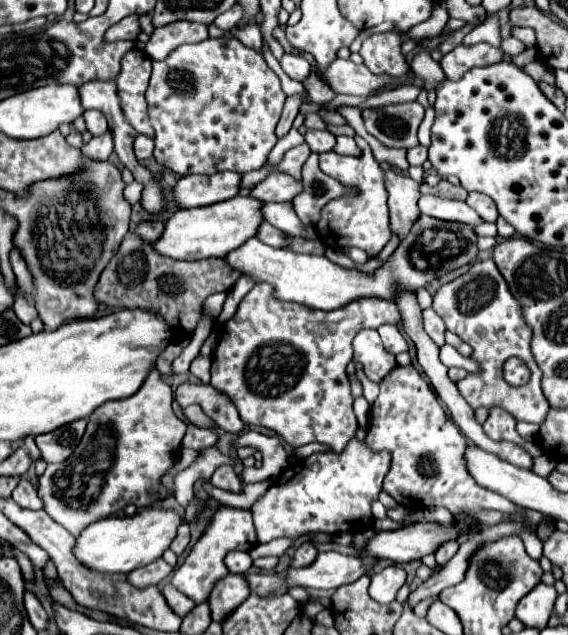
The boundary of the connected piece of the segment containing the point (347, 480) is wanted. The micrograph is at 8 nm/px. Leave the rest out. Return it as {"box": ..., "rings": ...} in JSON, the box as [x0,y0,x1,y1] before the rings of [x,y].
{"box":[252,438,390,542],"rings":[[[352,438],[342,452],[312,454],[288,466],[252,506],[258,542],[276,538],[296,540],[304,534],[366,530],[372,522],[372,502],[382,490],[382,480],[390,470],[390,452],[374,452],[362,440]]]}

